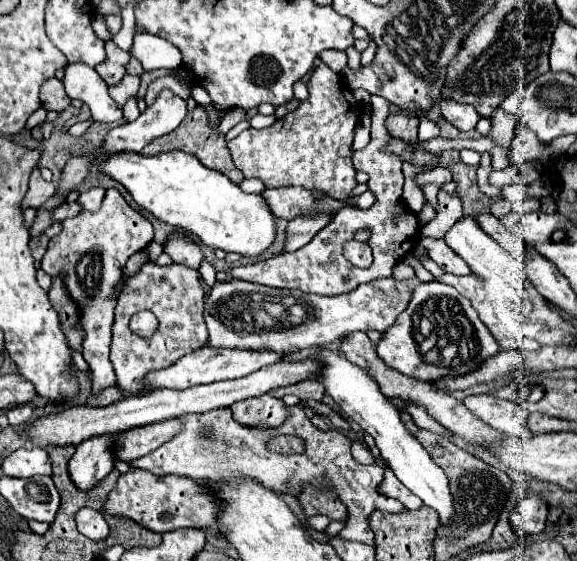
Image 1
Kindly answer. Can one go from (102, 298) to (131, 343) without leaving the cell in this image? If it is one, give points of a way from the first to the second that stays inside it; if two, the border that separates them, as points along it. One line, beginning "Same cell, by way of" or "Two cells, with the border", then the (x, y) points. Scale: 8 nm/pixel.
Two cells, with the border (116, 385), (116, 374), (110, 359), (110, 347), (118, 293)

